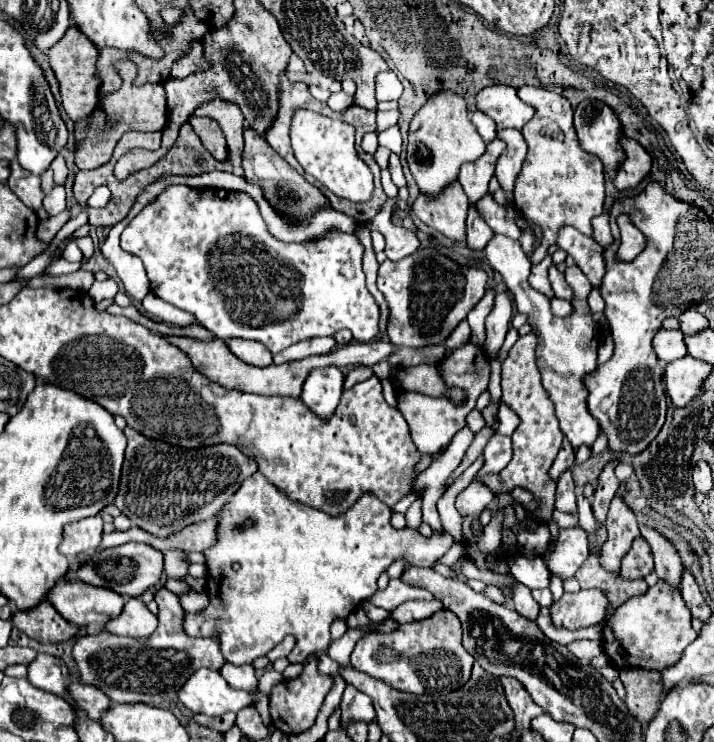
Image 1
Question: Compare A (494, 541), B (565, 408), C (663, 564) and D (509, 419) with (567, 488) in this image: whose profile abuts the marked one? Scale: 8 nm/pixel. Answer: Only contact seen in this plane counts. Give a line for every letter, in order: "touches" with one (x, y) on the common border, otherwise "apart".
A: apart
B: apart
C: apart
D: apart

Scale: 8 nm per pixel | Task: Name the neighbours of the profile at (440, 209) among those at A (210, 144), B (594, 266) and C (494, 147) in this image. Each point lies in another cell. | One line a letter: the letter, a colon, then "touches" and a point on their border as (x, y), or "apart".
A: apart
B: apart
C: touches (464, 191)

